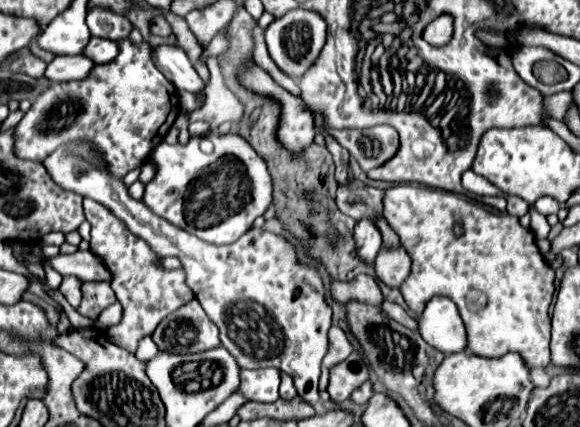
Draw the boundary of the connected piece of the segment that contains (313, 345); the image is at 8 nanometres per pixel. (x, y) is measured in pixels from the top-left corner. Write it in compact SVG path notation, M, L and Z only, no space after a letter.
M90 141L64 143L44 159L44 165L60 187L108 205L156 253L162 257L174 255L182 261L186 285L218 327L220 343L234 355L242 369L276 367L294 379L298 395L304 401L310 405L318 403L320 363L328 351L332 307L326 303L320 273L298 261L292 241L266 229L250 229L236 243L222 247L200 241L152 213L142 201L132 199L124 181L106 169L102 153Z

